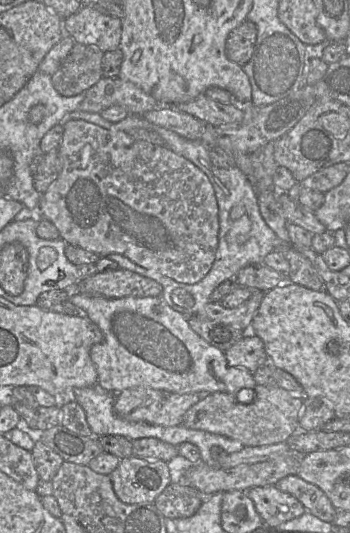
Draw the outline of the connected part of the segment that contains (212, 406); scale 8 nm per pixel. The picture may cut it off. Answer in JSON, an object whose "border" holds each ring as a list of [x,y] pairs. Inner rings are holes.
{"border":[[[256,384],[256,386],[254,387],[253,390],[255,392],[255,398],[254,398],[254,401],[250,404],[239,403],[236,400],[236,395],[235,394],[226,393],[226,392],[209,393],[208,395],[204,396],[203,399],[201,399],[199,402],[197,402],[196,404],[194,404],[192,407],[190,407],[188,409],[188,411],[183,416],[182,424],[185,427],[190,428],[190,429],[203,430],[203,431],[207,431],[207,432],[210,432],[210,433],[222,435],[222,436],[225,436],[225,437],[230,438],[230,439],[238,440],[244,446],[247,446],[247,447],[265,446],[265,445],[271,445],[271,444],[286,442],[286,440],[290,436],[295,434],[297,431],[303,431],[303,430],[299,429],[299,414],[301,412],[301,407],[302,407],[302,404],[303,404],[303,396],[290,393],[289,391],[287,391],[283,388],[280,388],[278,386],[269,387],[269,386]]]}

